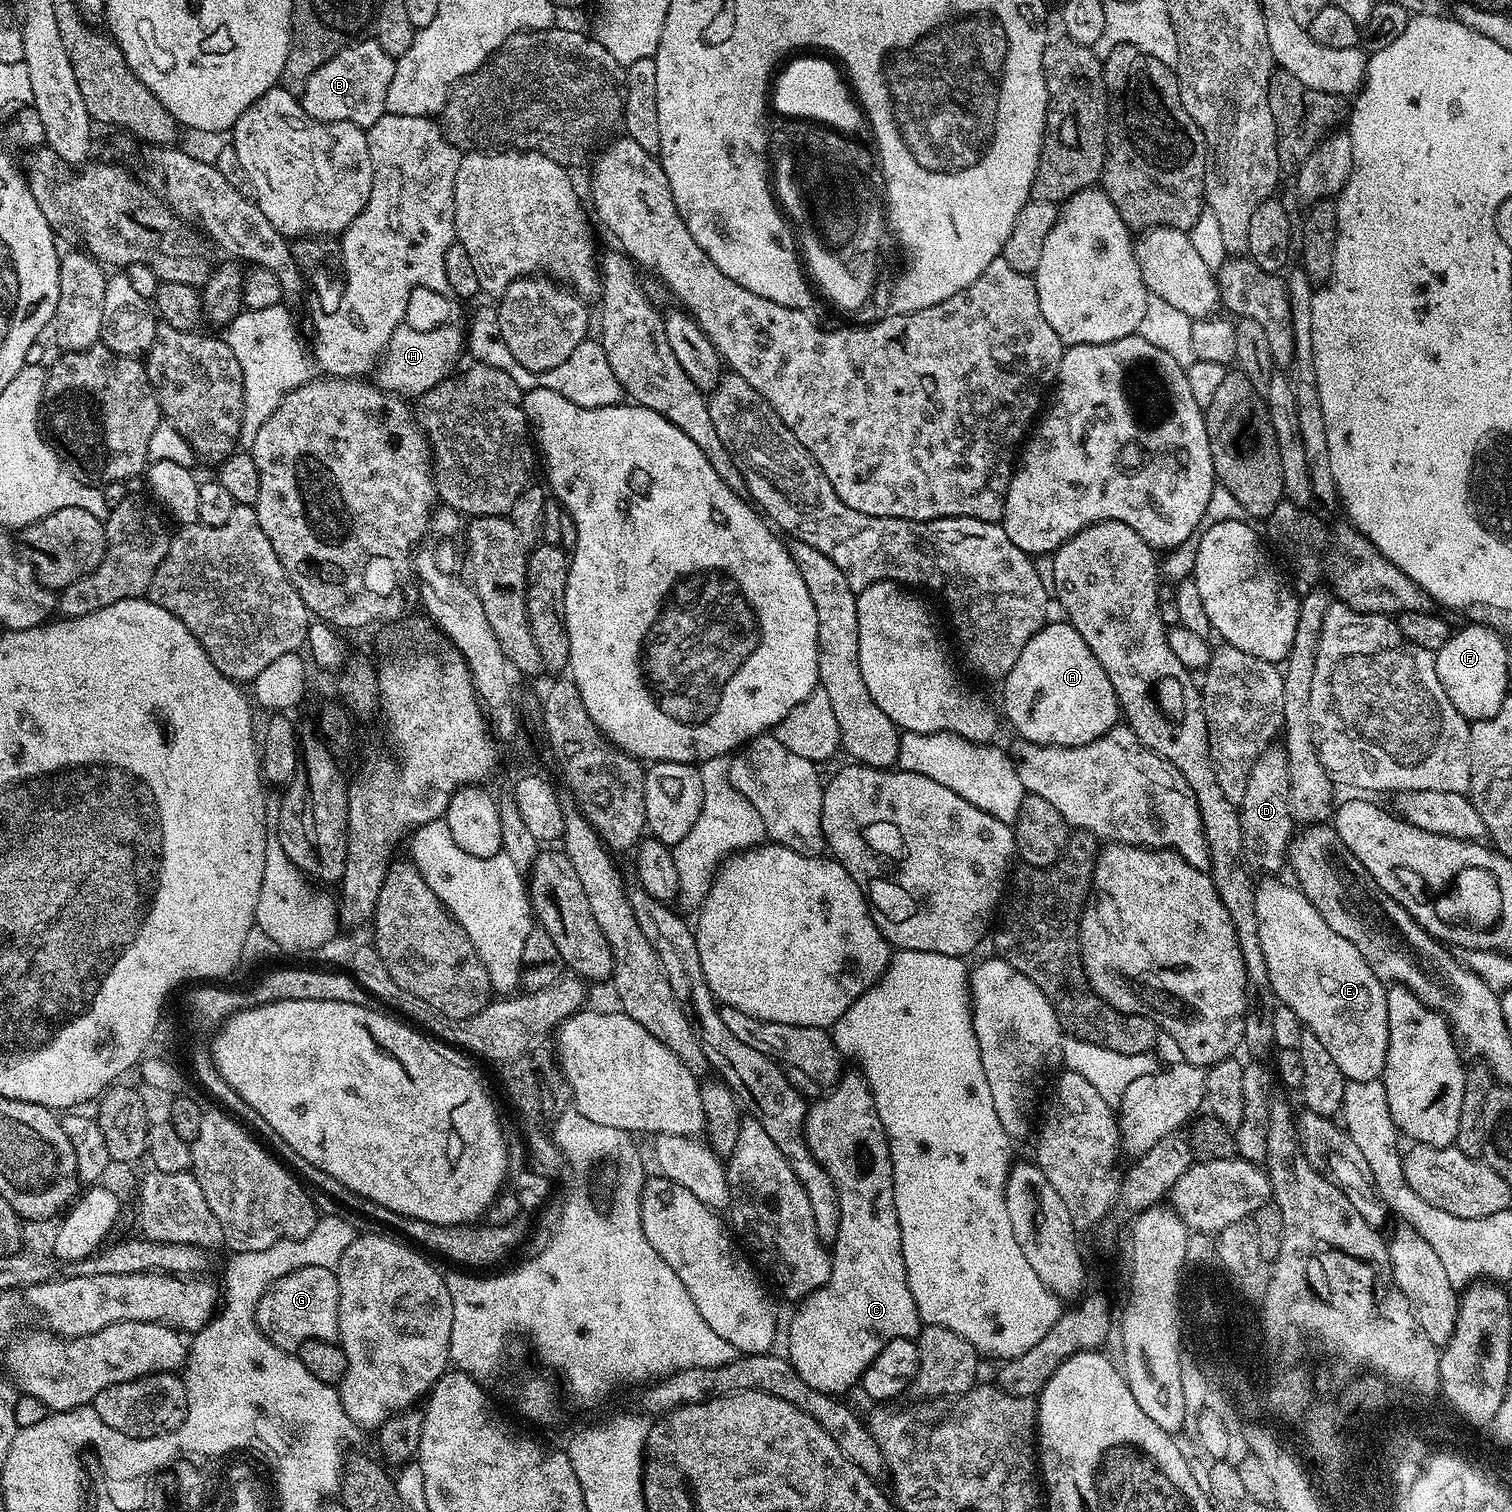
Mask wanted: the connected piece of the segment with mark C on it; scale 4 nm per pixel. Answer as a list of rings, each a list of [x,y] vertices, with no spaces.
[[[859,1074],[841,1075],[838,1083],[831,1089],[829,1096],[821,1095],[808,1109],[806,1118],[804,1119],[804,1137],[810,1146],[810,1154],[814,1154],[816,1161],[823,1166],[826,1174],[830,1174],[830,1178],[834,1182],[834,1186],[838,1190],[838,1206],[842,1206],[842,1222],[838,1222],[838,1234],[836,1235],[836,1243],[831,1245],[830,1255],[832,1257],[832,1269],[830,1270],[830,1278],[824,1283],[817,1292],[811,1292],[803,1300],[799,1301],[796,1313],[792,1316],[792,1321],[788,1324],[788,1352],[786,1351],[786,1359],[794,1366],[794,1370],[802,1378],[802,1382],[806,1382],[806,1386],[814,1386],[814,1390],[819,1392],[827,1392],[829,1394],[844,1394],[847,1388],[856,1388],[860,1383],[860,1377],[864,1371],[870,1366],[870,1362],[874,1362],[874,1358],[878,1354],[878,1350],[882,1350],[882,1346],[886,1346],[886,1342],[890,1342],[894,1338],[902,1338],[903,1336],[915,1338],[920,1335],[922,1321],[918,1314],[918,1306],[914,1302],[914,1294],[910,1294],[910,1286],[906,1278],[906,1266],[902,1258],[902,1238],[898,1230],[898,1214],[894,1210],[894,1182],[892,1181],[892,1155],[888,1149],[888,1135],[882,1126],[882,1122],[878,1118],[878,1110],[874,1106],[874,1098],[872,1091],[868,1089],[868,1083],[863,1076]]]

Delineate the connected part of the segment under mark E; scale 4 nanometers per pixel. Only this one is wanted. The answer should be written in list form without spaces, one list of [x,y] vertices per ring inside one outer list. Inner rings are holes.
[[[1264,878],[1256,884],[1254,910],[1258,914],[1258,942],[1266,954],[1266,970],[1270,974],[1272,993],[1279,1003],[1290,1006],[1298,1014],[1305,1029],[1312,1031],[1326,1051],[1334,1058],[1348,1082],[1370,1082],[1383,1077],[1388,1049],[1388,1023],[1386,1022],[1386,984],[1366,966],[1366,958],[1358,954],[1354,942],[1346,942],[1342,934],[1334,934],[1326,926],[1326,918],[1306,898],[1299,887],[1291,883],[1279,884],[1276,878]]]

